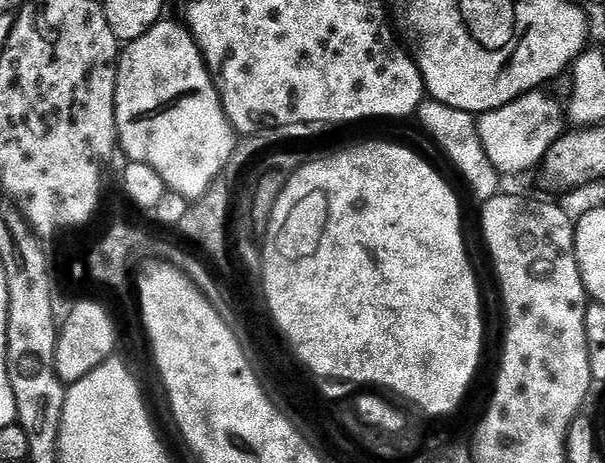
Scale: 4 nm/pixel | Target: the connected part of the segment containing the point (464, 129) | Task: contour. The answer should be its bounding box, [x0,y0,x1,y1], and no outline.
[416,98,502,202]

